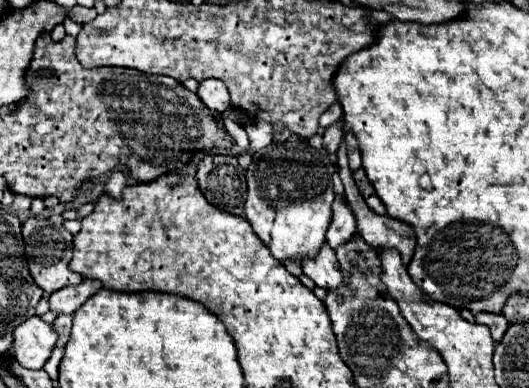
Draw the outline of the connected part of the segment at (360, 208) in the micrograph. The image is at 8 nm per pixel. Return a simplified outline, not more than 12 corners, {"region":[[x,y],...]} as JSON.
{"region":[[344,138],[338,174],[358,234],[374,250],[398,250],[408,264],[414,246],[412,226],[368,210],[348,168]]}

